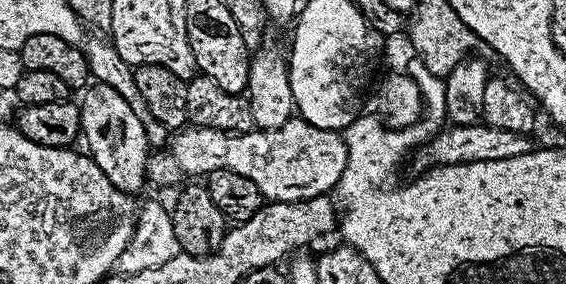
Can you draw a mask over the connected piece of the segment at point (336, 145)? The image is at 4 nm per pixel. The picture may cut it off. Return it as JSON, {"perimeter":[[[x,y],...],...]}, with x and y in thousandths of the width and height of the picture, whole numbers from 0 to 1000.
{"perimeter":[[[519,408],[507,437],[484,458],[449,451],[436,472],[322,454],[304,475],[290,535],[265,553],[260,627],[265,644],[279,641],[292,655],[297,641],[316,637],[325,613],[341,634],[346,613],[366,620],[382,599],[406,599],[449,641],[477,711],[534,711],[565,683],[581,683],[606,620],[611,577],[613,521],[597,461],[557,451],[532,412]]]}

